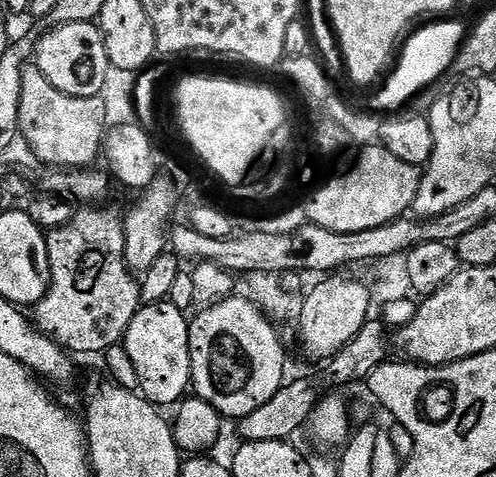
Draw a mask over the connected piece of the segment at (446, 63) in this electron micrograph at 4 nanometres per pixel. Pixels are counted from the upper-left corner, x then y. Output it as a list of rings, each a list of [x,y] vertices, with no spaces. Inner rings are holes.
[[[454,17],[447,18],[445,21],[430,21],[422,26],[419,26],[417,30],[405,40],[404,46],[400,51],[400,58],[397,60],[397,63],[399,62],[398,68],[396,68],[396,63],[393,70],[385,76],[381,86],[377,88],[379,91],[374,95],[375,108],[373,108],[373,110],[375,112],[401,112],[403,110],[401,107],[404,106],[409,99],[416,98],[425,87],[432,86],[446,70],[449,72],[451,68],[453,68],[454,59],[458,56],[458,50],[462,47],[468,34],[468,27],[465,27],[462,23],[457,23]],[[426,25],[427,27],[422,27]],[[401,55],[402,60],[400,60]]]

